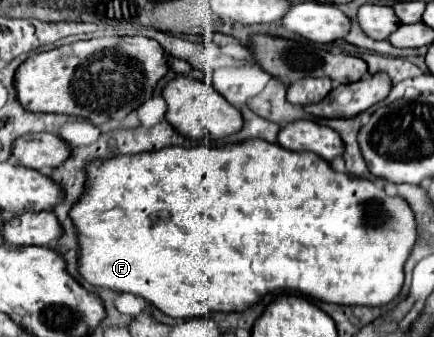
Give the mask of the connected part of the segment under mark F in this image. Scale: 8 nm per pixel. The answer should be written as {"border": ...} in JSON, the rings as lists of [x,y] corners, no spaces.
{"border":[[[250,139],[246,143],[226,143],[222,147],[196,145],[196,147],[164,147],[138,155],[118,155],[110,159],[92,159],[86,165],[86,187],[82,197],[72,205],[70,219],[78,233],[78,271],[94,287],[124,291],[144,297],[152,307],[174,319],[206,317],[216,311],[244,311],[262,299],[266,293],[296,291],[314,301],[328,301],[338,305],[384,305],[398,297],[404,283],[404,263],[416,241],[416,221],[408,203],[394,195],[386,195],[384,187],[374,181],[336,173],[322,157],[314,153],[294,153],[276,143],[262,143]]]}

